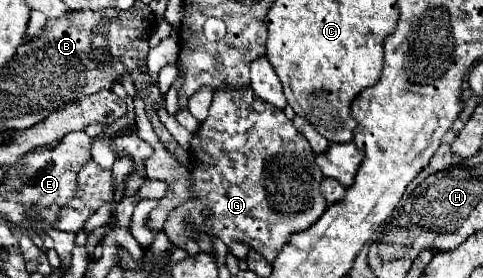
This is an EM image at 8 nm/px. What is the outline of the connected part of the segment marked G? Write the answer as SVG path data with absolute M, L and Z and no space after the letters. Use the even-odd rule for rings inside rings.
M249 88L249 90L217 90L217 92L215 92L215 96L213 96L213 104L211 104L211 108L209 108L209 118L207 118L207 120L199 126L199 130L195 132L195 138L193 138L193 142L191 142L191 150L189 150L189 154L191 154L191 170L193 170L193 192L197 192L199 198L181 204L179 208L172 210L167 217L185 218L185 224L187 224L185 225L185 233L183 232L182 235L180 235L178 223L174 224L165 221L166 234L168 224L176 226L170 229L171 232L169 235L172 237L170 240L182 249L185 248L187 240L195 240L195 232L203 232L203 234L207 234L207 236L221 238L221 240L225 242L229 254L233 254L235 258L247 258L247 252L249 252L249 250L255 250L255 252L263 254L265 260L273 262L273 260L277 258L277 252L289 242L289 236L291 236L291 234L307 230L307 228L313 226L313 224L321 218L321 214L327 210L327 200L325 200L325 196L319 192L319 186L321 186L321 182L323 182L325 176L321 174L321 168L315 164L315 154L313 154L309 142L305 140L303 134L299 134L299 132L295 130L295 126L291 124L291 120L289 120L281 110L269 106L267 102L261 102L261 100L253 94L251 88ZM203 208L211 208L211 210L215 212L211 220L203 220L203 216L201 216L201 210L203 210Z

